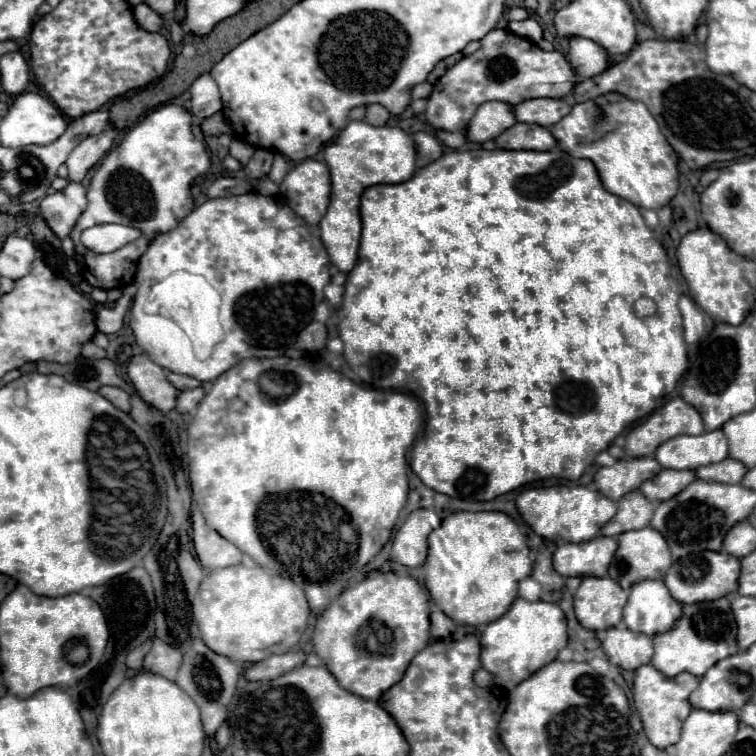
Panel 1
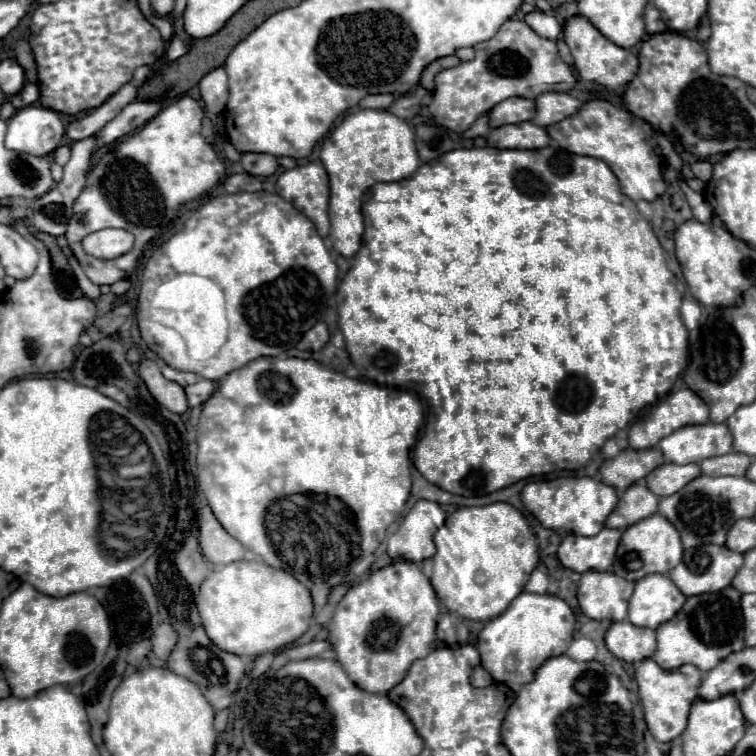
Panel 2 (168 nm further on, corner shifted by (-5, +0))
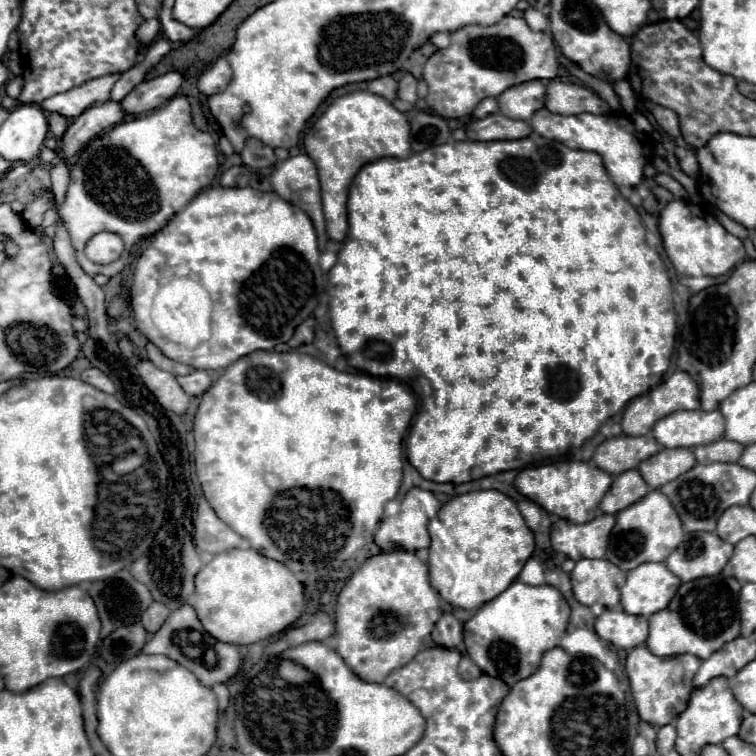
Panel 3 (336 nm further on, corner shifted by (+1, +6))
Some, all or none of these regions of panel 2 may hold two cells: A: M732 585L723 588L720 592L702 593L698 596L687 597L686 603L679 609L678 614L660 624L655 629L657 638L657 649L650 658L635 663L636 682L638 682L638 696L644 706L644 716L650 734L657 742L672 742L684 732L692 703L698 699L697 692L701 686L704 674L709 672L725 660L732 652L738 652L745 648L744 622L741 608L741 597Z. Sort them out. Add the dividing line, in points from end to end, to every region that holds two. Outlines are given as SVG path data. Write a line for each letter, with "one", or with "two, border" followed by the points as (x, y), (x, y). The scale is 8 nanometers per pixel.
A: two, border (651, 656), (665, 669), (674, 669), (682, 664), (692, 664), (703, 674)

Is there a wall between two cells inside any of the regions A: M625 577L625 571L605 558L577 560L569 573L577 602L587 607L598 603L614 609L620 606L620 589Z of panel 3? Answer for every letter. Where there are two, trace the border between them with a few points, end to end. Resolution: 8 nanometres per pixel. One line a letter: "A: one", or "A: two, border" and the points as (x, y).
A: one

